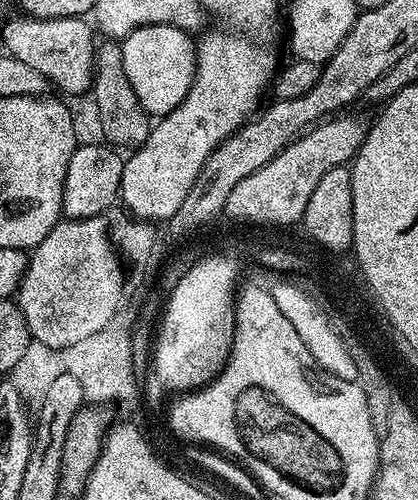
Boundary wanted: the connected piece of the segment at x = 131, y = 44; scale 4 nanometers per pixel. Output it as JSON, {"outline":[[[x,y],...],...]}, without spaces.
{"outline":[[[167,23],[147,25],[132,31],[126,39],[120,40],[120,45],[123,49],[123,70],[127,73],[127,81],[131,81],[131,89],[135,89],[135,97],[139,97],[139,105],[143,105],[151,117],[170,115],[187,97],[195,77],[197,49],[190,32],[181,31]]]}

